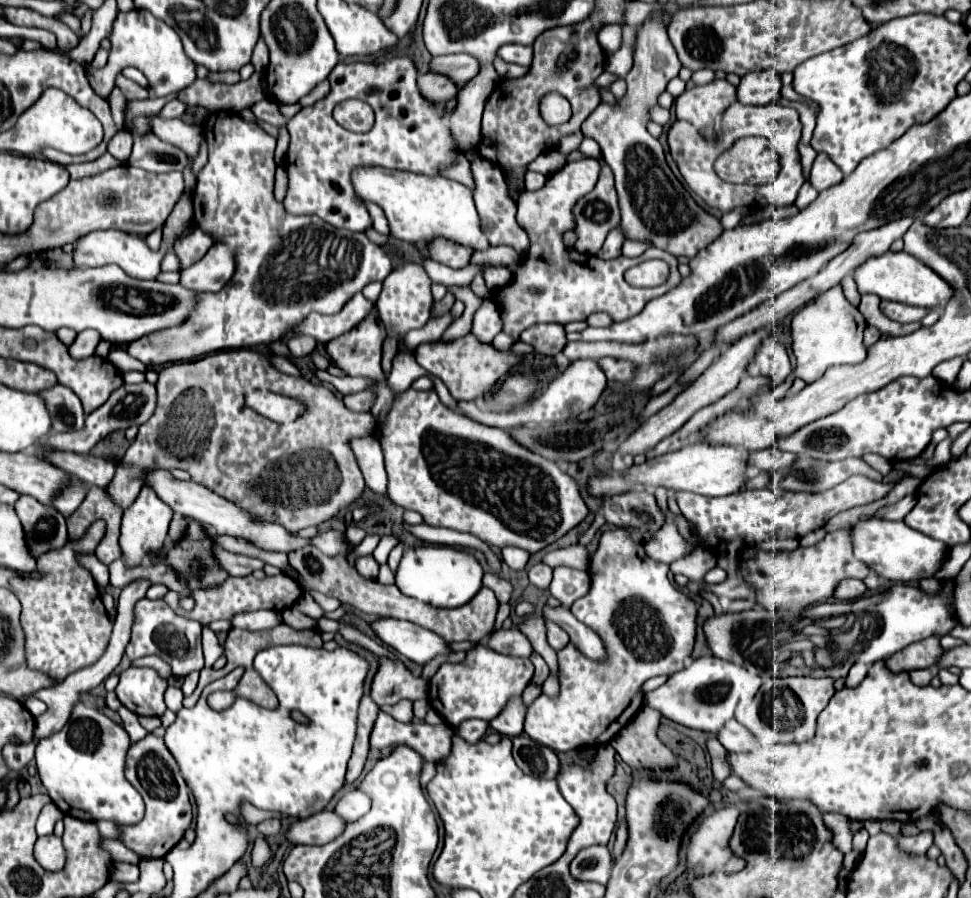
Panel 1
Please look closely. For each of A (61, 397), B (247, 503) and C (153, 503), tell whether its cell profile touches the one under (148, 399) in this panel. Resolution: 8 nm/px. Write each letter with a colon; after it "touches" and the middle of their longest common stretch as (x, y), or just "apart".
A: touches (71, 430)
B: touches (155, 408)
C: apart

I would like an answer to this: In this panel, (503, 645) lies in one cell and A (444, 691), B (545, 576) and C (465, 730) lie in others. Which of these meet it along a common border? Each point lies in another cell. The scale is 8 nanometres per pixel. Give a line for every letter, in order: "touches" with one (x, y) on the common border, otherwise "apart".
A: touches (504, 653)
B: apart
C: apart

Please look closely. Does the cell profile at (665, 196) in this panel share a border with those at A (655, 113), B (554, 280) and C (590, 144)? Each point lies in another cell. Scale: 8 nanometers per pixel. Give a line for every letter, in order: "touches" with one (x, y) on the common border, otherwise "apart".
A: touches (648, 113)
B: touches (664, 250)
C: touches (597, 143)

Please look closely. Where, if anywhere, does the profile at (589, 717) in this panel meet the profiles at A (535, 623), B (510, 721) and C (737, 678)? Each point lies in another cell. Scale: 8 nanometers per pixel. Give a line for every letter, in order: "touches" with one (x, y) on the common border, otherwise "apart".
A: touches (557, 662)
B: touches (524, 720)
C: touches (679, 670)

